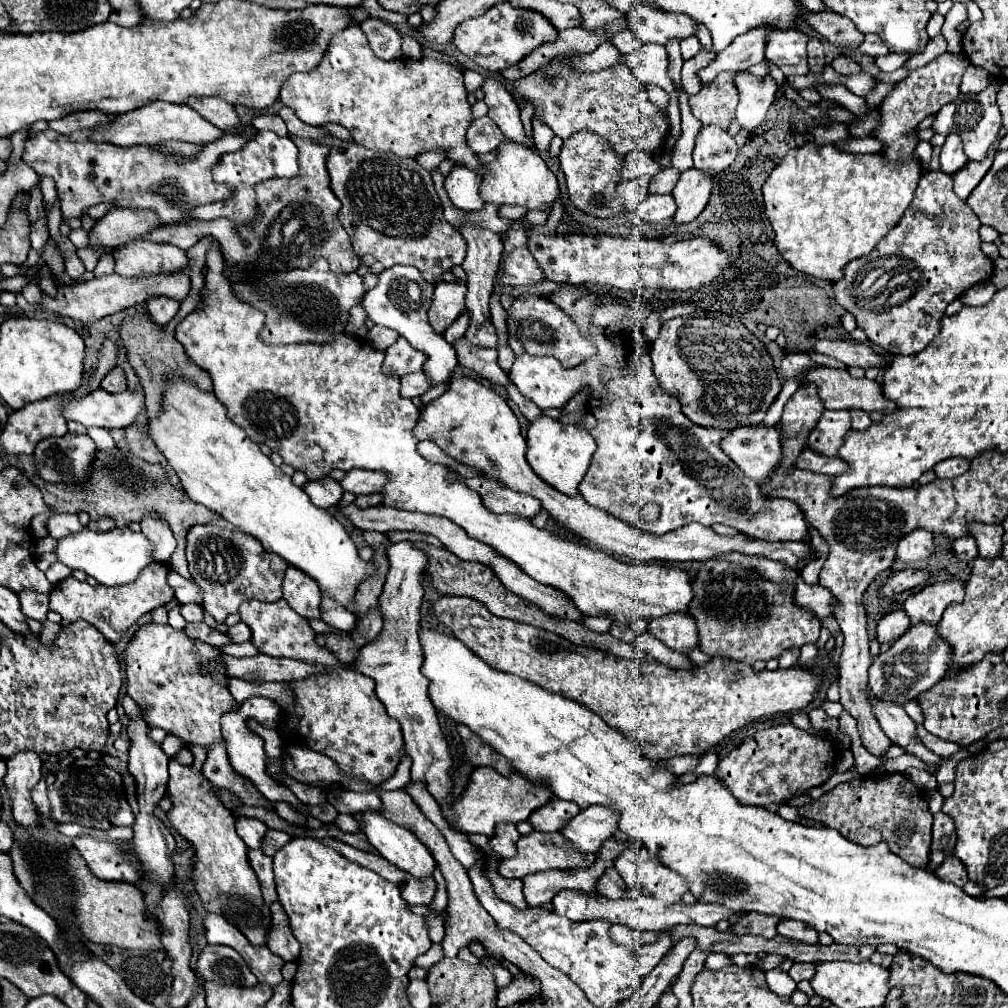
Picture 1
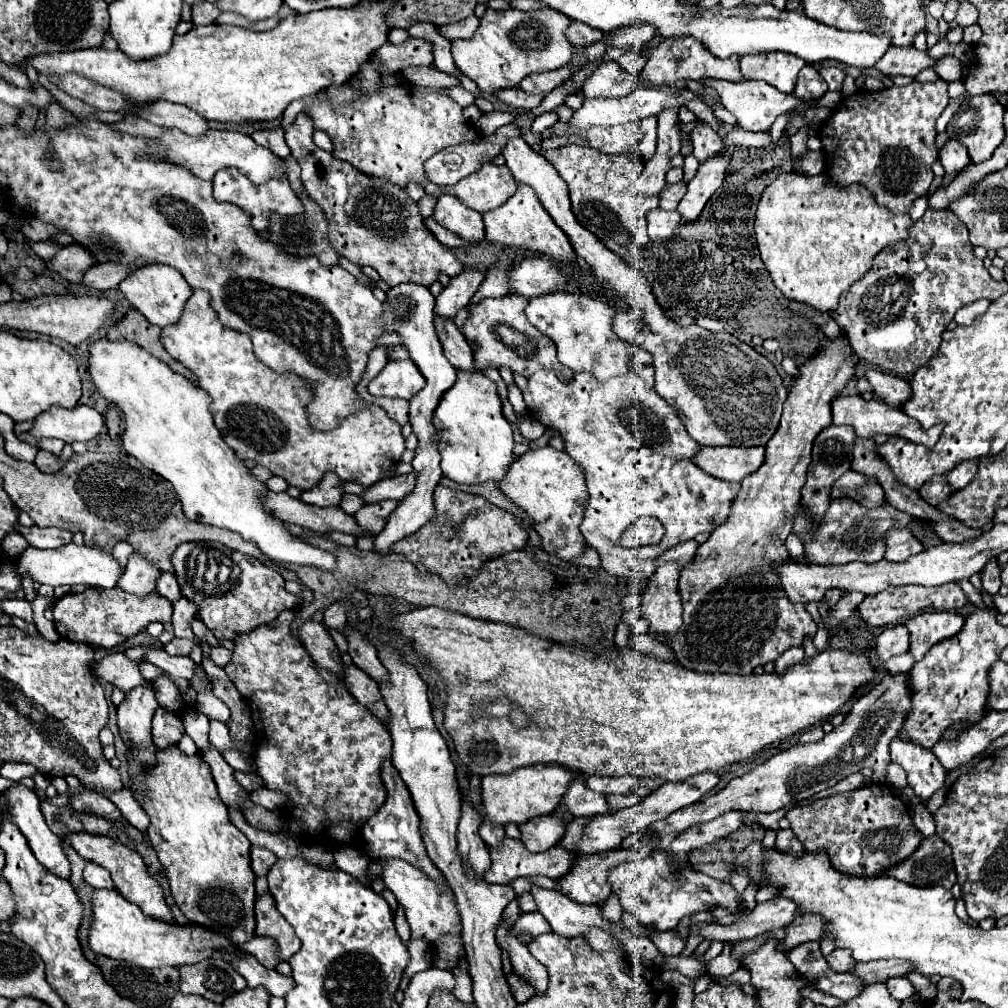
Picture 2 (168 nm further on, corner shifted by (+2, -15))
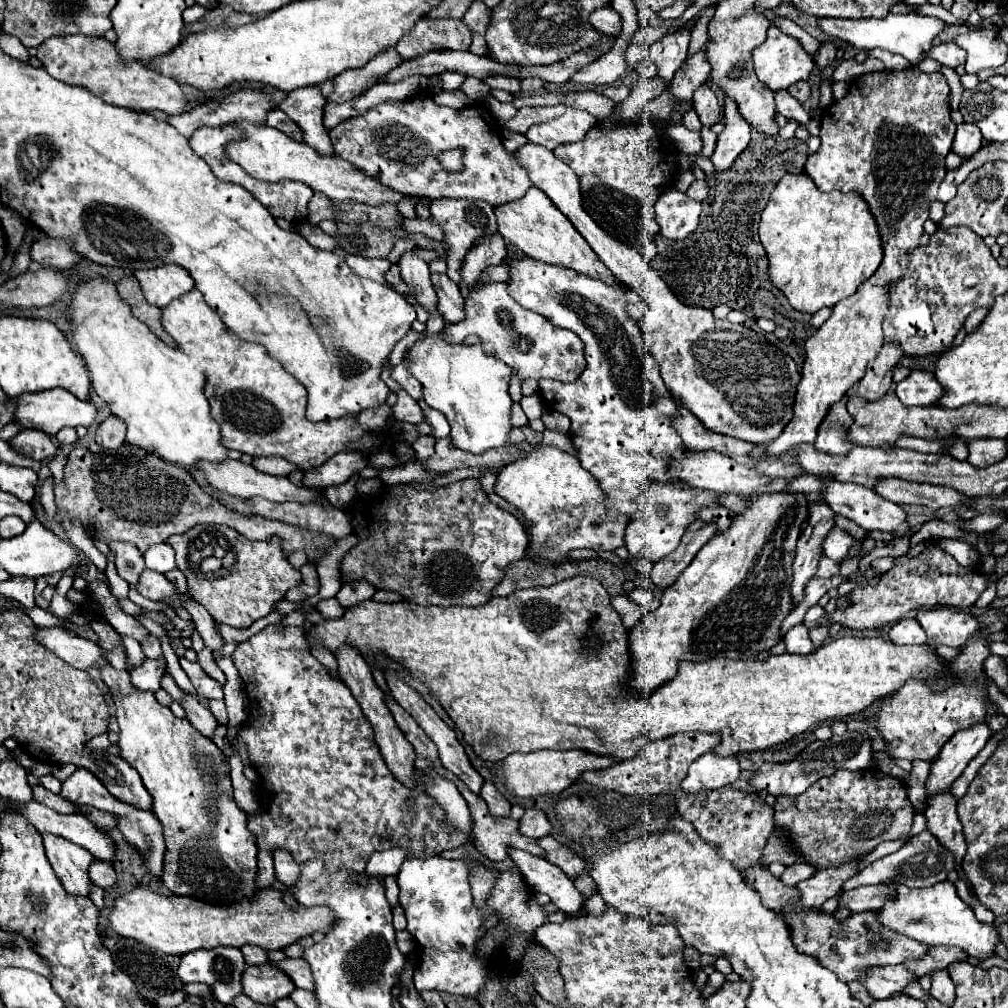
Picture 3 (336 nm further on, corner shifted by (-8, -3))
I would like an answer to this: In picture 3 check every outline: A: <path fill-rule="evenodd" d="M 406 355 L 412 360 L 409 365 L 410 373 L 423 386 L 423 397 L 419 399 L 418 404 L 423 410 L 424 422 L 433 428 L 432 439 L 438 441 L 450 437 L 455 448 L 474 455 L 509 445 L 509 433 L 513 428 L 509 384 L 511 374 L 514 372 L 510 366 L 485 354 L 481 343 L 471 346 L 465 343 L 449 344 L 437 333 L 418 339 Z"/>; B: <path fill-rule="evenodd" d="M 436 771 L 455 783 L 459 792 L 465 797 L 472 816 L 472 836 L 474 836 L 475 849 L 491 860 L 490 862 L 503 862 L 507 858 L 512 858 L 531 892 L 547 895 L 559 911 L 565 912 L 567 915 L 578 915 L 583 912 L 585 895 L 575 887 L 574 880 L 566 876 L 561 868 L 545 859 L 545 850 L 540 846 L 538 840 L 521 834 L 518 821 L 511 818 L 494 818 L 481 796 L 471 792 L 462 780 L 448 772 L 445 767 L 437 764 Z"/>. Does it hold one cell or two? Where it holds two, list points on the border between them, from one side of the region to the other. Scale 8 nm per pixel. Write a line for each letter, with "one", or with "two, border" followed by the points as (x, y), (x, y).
A: two, border (423, 397), (429, 405), (445, 416), (450, 428), (450, 436)
B: two, border (510, 857), (508, 852), (512, 847), (517, 847), (543, 857)

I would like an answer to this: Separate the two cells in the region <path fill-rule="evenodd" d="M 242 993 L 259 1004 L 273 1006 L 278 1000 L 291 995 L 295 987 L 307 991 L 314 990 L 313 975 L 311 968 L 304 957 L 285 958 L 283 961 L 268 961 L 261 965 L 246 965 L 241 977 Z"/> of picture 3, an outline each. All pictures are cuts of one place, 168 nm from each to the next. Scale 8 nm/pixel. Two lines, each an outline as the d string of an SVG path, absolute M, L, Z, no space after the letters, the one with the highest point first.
M304 957L296 959L285 958L283 961L268 961L268 963L285 973L285 975L292 980L292 983L295 984L295 987L307 991L314 990L311 968L309 964L305 962Z
M271 964L246 965L241 977L242 993L259 1004L273 1006L295 990L292 980Z

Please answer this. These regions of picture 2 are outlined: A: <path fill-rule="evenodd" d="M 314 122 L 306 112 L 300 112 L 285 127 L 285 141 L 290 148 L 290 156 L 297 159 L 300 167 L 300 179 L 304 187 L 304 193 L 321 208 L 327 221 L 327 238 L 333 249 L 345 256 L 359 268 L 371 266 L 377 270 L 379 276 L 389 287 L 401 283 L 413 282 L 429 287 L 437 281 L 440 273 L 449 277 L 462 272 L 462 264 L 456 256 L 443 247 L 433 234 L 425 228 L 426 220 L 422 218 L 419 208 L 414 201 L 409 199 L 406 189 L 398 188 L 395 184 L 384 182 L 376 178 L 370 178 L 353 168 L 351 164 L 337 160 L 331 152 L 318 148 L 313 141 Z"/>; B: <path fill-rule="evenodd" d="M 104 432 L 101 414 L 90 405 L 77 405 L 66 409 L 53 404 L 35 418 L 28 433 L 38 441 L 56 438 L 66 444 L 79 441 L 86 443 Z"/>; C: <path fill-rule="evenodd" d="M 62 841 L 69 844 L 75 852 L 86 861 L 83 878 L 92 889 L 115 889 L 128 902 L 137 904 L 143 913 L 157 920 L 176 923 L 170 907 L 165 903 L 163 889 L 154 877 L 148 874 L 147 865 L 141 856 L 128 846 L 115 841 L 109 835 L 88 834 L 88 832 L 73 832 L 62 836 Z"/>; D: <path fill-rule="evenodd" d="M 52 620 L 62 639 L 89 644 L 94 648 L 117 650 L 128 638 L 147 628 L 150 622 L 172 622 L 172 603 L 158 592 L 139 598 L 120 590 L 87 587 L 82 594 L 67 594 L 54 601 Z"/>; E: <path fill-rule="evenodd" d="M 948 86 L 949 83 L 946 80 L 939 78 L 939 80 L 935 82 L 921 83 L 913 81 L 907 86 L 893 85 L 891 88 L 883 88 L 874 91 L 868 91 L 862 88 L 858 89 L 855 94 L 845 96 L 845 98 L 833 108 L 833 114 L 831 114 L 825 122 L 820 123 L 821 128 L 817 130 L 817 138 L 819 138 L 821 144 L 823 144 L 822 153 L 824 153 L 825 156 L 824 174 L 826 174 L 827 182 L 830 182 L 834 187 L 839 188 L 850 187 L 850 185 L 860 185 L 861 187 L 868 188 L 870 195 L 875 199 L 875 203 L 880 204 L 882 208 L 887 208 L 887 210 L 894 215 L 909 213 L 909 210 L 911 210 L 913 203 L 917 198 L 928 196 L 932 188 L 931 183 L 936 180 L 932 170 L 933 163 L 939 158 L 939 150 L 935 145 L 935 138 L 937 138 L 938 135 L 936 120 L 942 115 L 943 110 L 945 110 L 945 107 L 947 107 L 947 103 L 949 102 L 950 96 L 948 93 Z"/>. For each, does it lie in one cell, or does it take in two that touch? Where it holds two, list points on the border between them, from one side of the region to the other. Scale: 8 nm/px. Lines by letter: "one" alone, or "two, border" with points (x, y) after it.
A: one
B: one
C: two, border (86, 861), (92, 861), (100, 865), (110, 876), (114, 888)
D: one
E: one

